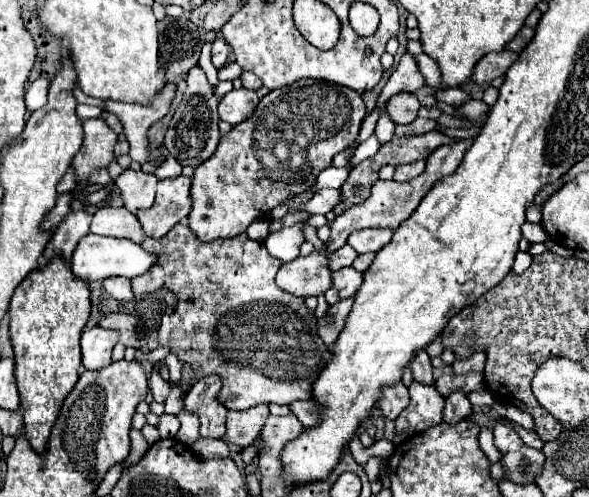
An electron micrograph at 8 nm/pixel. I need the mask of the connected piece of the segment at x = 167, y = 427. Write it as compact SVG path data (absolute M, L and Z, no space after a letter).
M159 415L159 423L157 423L157 431L161 433L163 439L167 437L175 437L175 433L179 431L179 419L175 415Z

